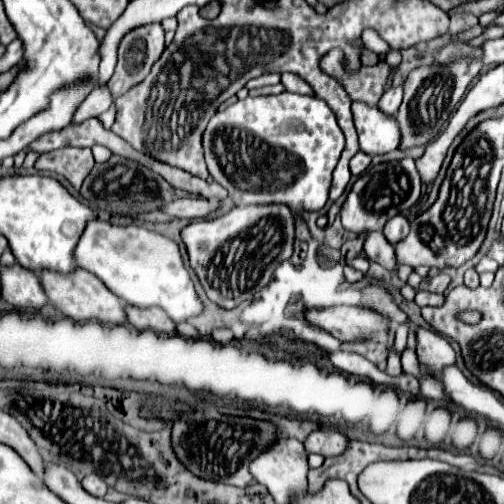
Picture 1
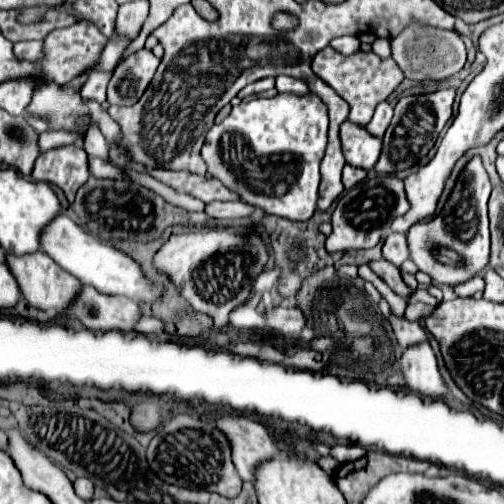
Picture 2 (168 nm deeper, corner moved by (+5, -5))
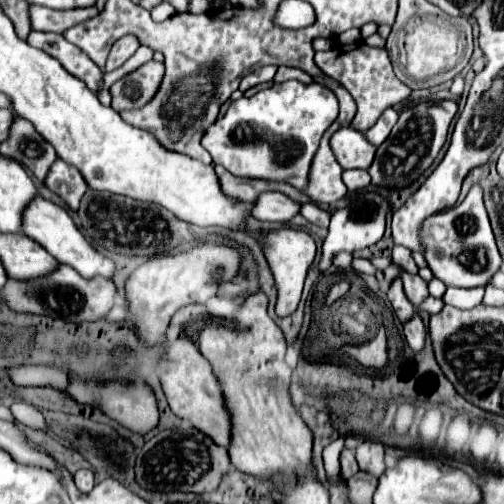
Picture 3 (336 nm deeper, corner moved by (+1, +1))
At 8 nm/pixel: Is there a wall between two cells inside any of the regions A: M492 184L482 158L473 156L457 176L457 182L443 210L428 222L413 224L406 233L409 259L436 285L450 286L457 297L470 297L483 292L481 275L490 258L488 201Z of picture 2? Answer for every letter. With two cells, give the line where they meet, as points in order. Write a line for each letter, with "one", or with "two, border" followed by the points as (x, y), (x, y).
A: two, border (480, 274), (476, 273), (452, 287)

